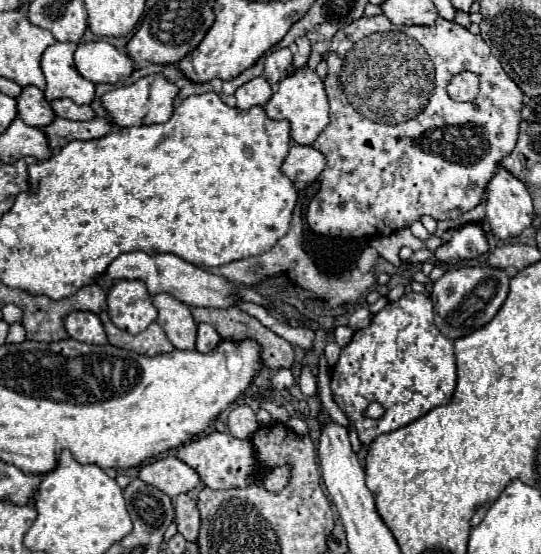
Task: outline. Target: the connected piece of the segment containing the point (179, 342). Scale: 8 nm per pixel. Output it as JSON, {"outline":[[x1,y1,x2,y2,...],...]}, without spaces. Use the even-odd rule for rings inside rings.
{"outline":[[158,293,154,297,158,309,156,323,166,331,168,339,176,349,192,351,196,347,196,321,186,303,174,299,168,293]]}

